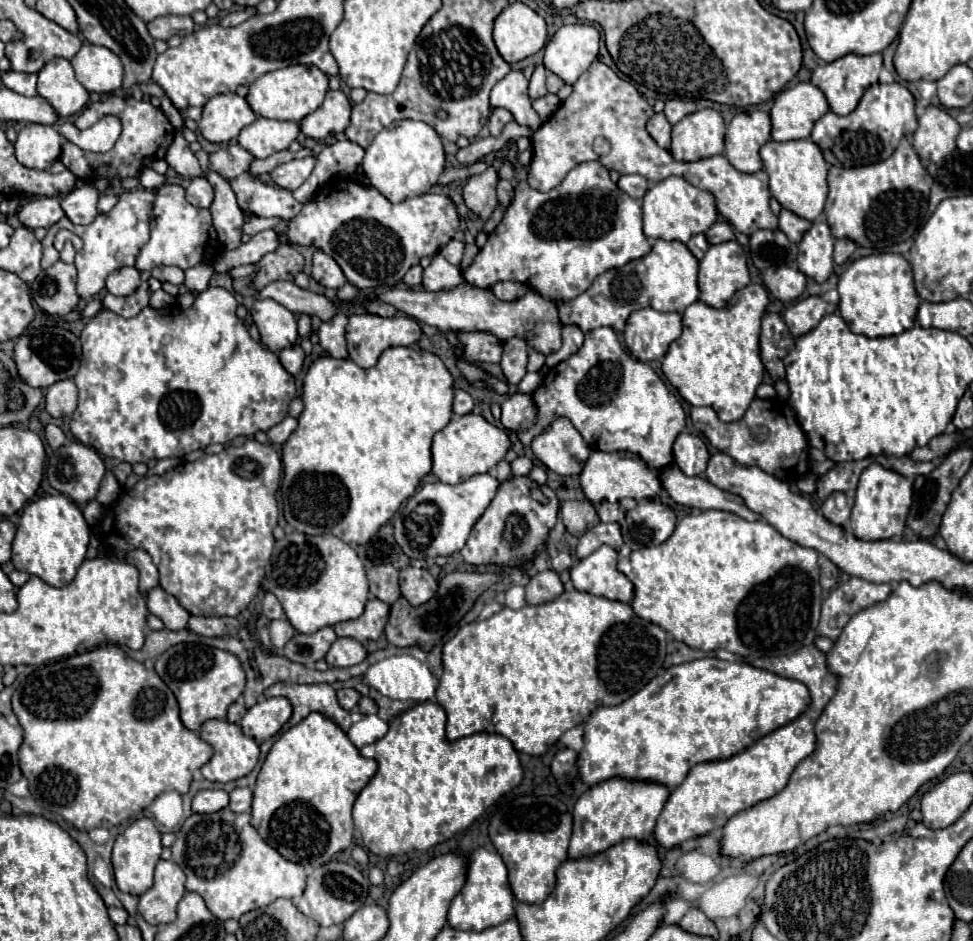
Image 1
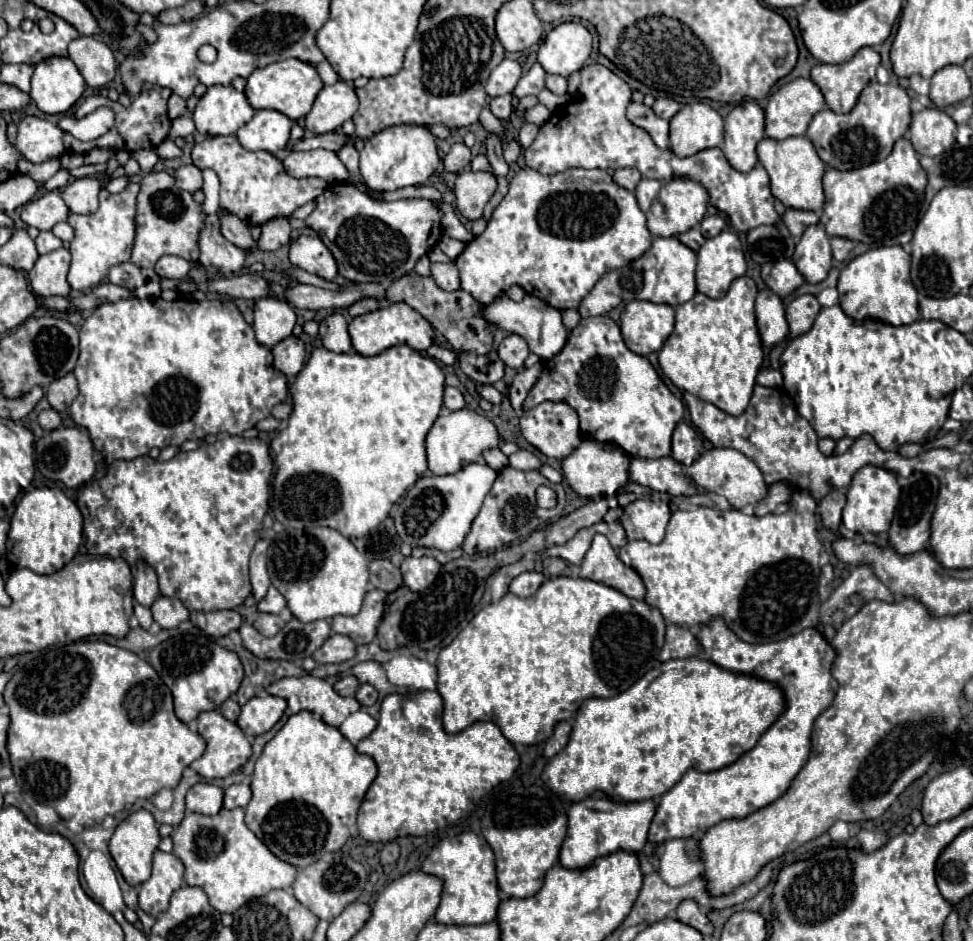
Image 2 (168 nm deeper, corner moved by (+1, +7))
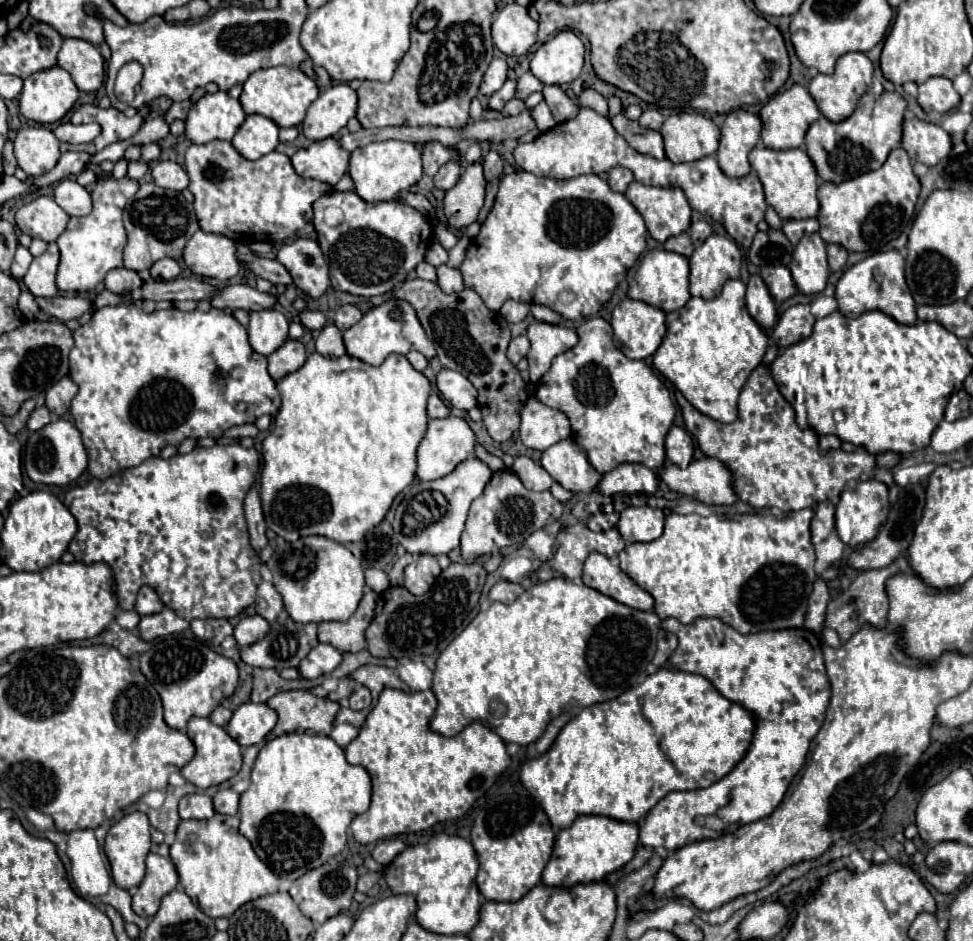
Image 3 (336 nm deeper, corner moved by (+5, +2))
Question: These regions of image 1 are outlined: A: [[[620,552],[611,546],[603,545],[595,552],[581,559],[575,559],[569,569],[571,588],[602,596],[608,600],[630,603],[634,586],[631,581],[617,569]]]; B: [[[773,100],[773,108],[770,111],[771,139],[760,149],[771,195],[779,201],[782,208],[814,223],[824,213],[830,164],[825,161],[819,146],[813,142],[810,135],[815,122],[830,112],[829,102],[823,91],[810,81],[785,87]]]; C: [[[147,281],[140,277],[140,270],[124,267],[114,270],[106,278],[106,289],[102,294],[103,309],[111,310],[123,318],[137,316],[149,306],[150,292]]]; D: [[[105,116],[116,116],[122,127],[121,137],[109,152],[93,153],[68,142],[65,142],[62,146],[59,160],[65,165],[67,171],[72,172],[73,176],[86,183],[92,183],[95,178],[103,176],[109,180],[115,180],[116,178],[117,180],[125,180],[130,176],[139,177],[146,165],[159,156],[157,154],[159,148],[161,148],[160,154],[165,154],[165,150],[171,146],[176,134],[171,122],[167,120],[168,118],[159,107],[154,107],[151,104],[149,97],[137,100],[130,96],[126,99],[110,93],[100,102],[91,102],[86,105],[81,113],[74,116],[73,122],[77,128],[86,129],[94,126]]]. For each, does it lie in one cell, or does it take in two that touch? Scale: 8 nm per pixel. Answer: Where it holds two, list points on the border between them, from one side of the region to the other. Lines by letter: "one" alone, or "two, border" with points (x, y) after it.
A: one
B: two, border (809, 137), (786, 141), (771, 139)
C: two, border (142, 282), (128, 295), (119, 296), (105, 292)
D: one

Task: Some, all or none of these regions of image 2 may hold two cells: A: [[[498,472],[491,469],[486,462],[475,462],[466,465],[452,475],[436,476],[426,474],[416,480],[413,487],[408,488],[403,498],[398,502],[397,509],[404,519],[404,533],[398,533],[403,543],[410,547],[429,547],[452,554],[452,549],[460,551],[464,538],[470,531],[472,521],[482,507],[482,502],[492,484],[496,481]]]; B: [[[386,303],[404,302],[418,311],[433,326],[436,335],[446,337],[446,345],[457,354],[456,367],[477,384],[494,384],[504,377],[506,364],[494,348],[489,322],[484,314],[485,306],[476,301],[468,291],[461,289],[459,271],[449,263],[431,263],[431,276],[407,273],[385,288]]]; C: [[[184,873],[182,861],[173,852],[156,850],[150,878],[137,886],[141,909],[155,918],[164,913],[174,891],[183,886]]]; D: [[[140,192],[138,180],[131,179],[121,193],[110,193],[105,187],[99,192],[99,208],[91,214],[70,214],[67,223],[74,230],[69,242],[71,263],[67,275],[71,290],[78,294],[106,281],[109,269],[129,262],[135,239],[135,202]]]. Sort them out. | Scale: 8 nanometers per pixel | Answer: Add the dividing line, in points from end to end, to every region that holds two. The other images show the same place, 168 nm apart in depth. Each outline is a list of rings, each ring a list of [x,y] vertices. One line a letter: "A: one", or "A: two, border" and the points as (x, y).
A: one
B: two, border (431, 276), (445, 290), (460, 288)
C: one
D: one

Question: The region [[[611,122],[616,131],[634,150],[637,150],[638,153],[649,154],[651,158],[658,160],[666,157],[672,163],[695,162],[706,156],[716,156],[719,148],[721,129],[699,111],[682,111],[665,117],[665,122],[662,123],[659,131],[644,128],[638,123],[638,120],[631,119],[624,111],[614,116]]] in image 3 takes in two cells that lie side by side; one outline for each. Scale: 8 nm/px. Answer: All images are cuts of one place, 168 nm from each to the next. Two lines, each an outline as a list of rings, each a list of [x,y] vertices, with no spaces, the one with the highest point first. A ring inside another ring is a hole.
[[[621,112],[612,118],[612,125],[638,153],[649,154],[651,158],[662,160],[665,157],[663,136],[658,130],[649,130]]]
[[[682,111],[665,117],[665,122],[662,123],[659,132],[663,136],[665,157],[672,163],[695,162],[706,156],[717,155],[721,129],[702,112]]]

